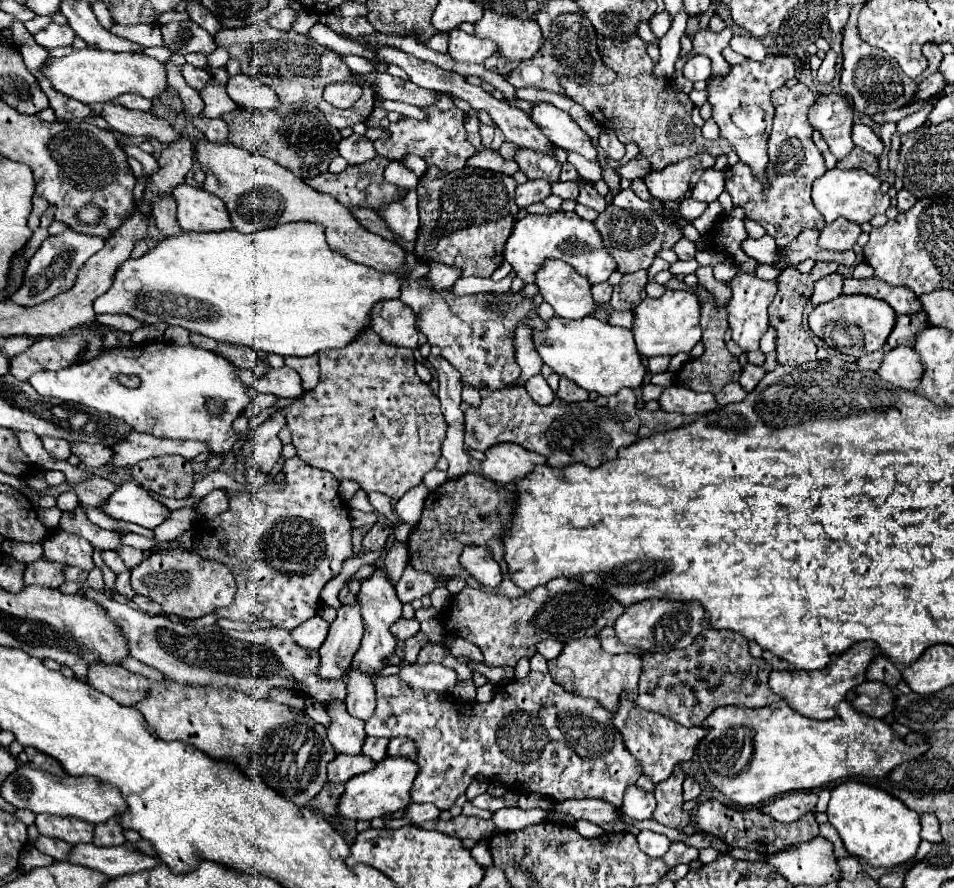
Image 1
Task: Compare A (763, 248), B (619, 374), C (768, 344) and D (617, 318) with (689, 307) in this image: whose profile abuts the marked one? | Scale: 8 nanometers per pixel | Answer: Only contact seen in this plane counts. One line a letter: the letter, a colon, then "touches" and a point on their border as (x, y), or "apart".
A: apart
B: touches (635, 344)
C: apart
D: touches (632, 319)

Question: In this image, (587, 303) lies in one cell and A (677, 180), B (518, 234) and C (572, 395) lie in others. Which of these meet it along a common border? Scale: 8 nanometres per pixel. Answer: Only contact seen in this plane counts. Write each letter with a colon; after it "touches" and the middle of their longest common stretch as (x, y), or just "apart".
A: apart
B: touches (568, 265)
C: apart

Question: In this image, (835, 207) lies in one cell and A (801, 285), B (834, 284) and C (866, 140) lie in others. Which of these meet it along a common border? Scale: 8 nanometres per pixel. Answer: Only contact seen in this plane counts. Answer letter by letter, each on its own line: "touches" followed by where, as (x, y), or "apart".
A: apart
B: apart
C: apart

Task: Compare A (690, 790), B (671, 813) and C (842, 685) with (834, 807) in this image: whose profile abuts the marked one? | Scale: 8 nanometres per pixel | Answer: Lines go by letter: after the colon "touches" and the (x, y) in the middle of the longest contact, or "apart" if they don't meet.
A: apart
B: apart
C: apart

